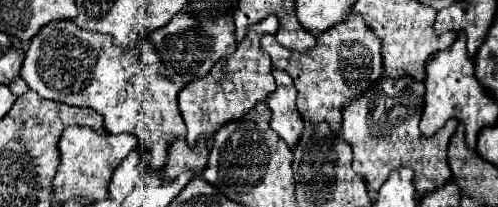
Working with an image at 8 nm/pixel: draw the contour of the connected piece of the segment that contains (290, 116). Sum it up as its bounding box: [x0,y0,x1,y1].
[267,72,303,148]

